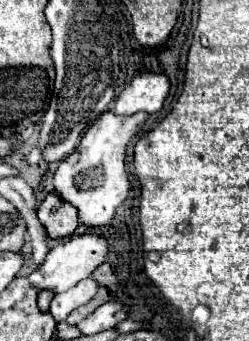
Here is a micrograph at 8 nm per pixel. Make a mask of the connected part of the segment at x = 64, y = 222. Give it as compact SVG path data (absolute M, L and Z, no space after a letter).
M47 195L37 209L37 217L51 239L71 237L77 229L77 209L57 195Z

